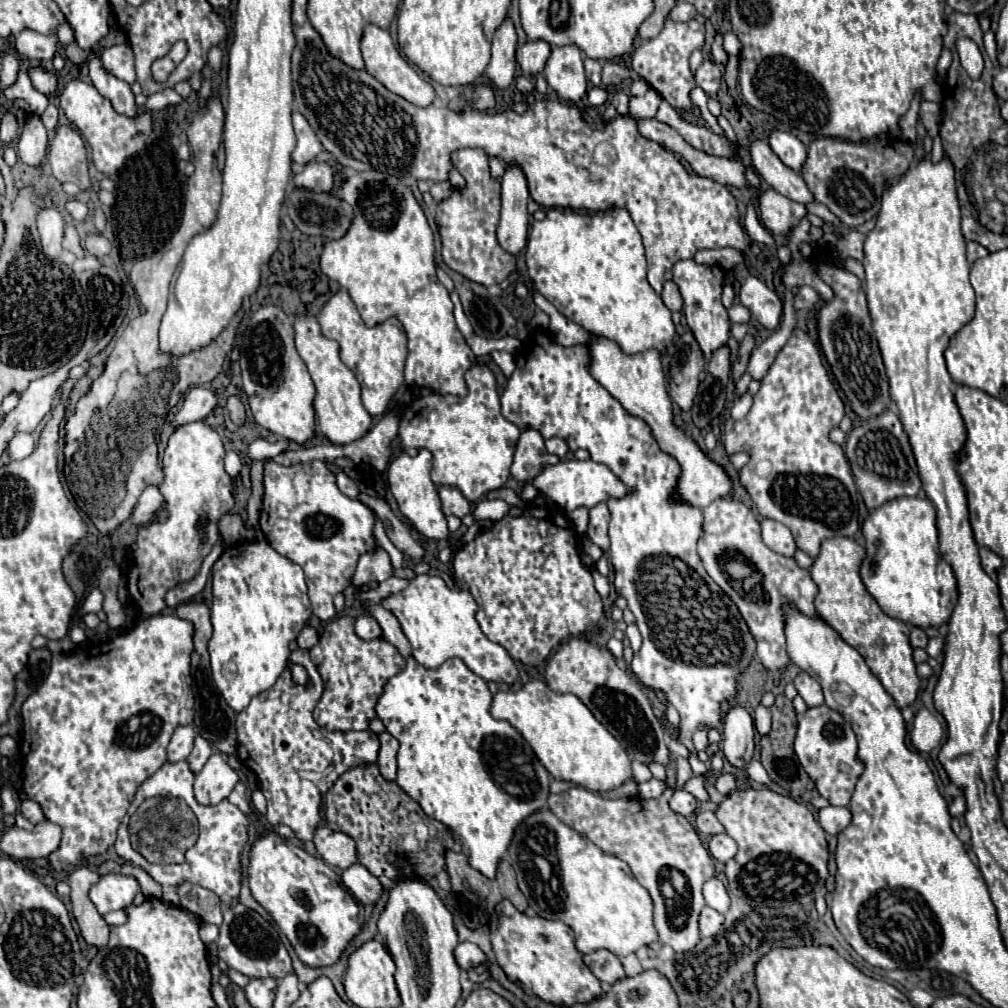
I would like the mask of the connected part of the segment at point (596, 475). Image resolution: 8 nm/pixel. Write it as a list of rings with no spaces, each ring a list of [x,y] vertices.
[[[563,459],[555,465],[543,465],[541,473],[529,481],[539,493],[545,493],[551,503],[565,513],[571,513],[577,507],[593,507],[609,497],[621,497],[627,495],[627,487],[611,473],[607,465],[595,463],[591,459],[577,461],[577,459]]]

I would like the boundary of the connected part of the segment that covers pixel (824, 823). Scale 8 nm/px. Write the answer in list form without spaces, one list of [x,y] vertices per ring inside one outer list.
[[[823,807],[819,809],[819,825],[823,827],[825,833],[829,835],[837,835],[841,829],[845,829],[849,825],[849,809],[847,807]]]

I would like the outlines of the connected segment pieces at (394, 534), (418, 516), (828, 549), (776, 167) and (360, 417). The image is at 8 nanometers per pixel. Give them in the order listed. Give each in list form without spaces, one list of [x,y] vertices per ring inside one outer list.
[[[359,493],[359,501],[365,503],[367,507],[371,507],[379,519],[383,521],[385,525],[385,531],[387,531],[387,537],[391,539],[391,543],[405,555],[413,557],[413,559],[421,559],[425,555],[425,549],[413,539],[409,527],[405,527],[397,517],[395,513],[391,511],[391,507],[387,505],[385,499],[379,499],[379,497],[369,497],[365,493]]]
[[[419,449],[417,455],[407,455],[407,451],[403,451],[401,455],[397,455],[389,461],[387,485],[393,493],[393,497],[397,499],[401,513],[413,523],[413,527],[419,533],[423,533],[425,537],[431,537],[431,539],[447,539],[449,537],[447,521],[441,511],[441,501],[437,499],[437,487],[431,481],[429,471],[431,471],[431,453],[427,449]]]
[[[831,537],[821,543],[819,555],[811,565],[811,579],[819,587],[815,597],[817,615],[829,623],[839,637],[859,651],[871,673],[881,681],[885,691],[895,699],[897,707],[907,707],[915,701],[919,691],[919,677],[915,673],[913,649],[909,645],[909,625],[887,617],[877,601],[865,589],[859,565],[865,557],[865,549],[851,537]]]
[[[753,139],[749,153],[751,153],[753,167],[757,169],[757,173],[761,175],[761,179],[769,187],[773,187],[781,195],[785,195],[785,197],[789,197],[791,201],[797,201],[797,203],[813,201],[813,195],[807,187],[807,183],[803,181],[803,177],[797,171],[789,169],[771,151],[771,147],[763,139]]]
[[[295,315],[295,347],[305,361],[309,375],[315,385],[315,415],[317,415],[317,433],[325,435],[335,445],[347,445],[361,439],[371,427],[371,415],[367,413],[361,387],[355,373],[339,359],[337,341],[327,339],[321,333],[317,317],[311,315]]]

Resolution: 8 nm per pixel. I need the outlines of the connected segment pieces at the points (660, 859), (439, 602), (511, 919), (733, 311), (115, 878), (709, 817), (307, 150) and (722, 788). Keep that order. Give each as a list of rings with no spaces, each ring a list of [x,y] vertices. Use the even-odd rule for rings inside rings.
[[[573,787],[569,791],[549,795],[549,809],[569,827],[585,835],[591,843],[601,847],[605,853],[615,855],[629,863],[635,879],[649,891],[653,899],[653,921],[655,929],[659,933],[659,941],[663,945],[673,947],[675,951],[691,951],[697,941],[699,941],[699,929],[697,929],[697,919],[699,913],[705,905],[705,899],[701,895],[701,887],[707,879],[713,877],[715,867],[713,859],[703,847],[697,831],[693,825],[687,821],[687,817],[677,815],[669,809],[667,801],[673,789],[665,791],[657,799],[605,799],[599,793],[593,793],[585,787]],[[661,867],[677,867],[681,873],[685,873],[691,889],[691,915],[687,917],[683,927],[673,927],[667,917],[665,909],[665,899],[659,893],[659,869]]]
[[[417,575],[407,589],[381,599],[381,605],[399,619],[401,629],[413,647],[413,657],[423,667],[437,669],[447,659],[457,657],[485,681],[511,685],[517,679],[517,667],[509,653],[501,645],[489,641],[479,629],[475,619],[477,605],[469,591],[451,591],[441,577]]]
[[[505,901],[505,923],[491,935],[493,957],[509,979],[521,985],[527,995],[537,995],[553,1005],[587,1003],[601,995],[601,981],[585,967],[581,953],[573,947],[573,931],[543,917],[527,917]]]
[[[737,303],[729,307],[729,321],[731,323],[747,323],[749,319],[751,319],[751,315],[749,315],[749,311],[745,307],[741,307]]]
[[[107,873],[89,889],[89,899],[101,915],[107,915],[111,911],[125,909],[129,903],[133,903],[137,891],[137,879],[121,873]]]
[[[699,811],[699,813],[697,813],[697,819],[695,819],[695,827],[697,827],[699,833],[703,833],[703,835],[707,835],[707,837],[723,831],[723,827],[721,827],[721,823],[717,821],[717,817],[715,817],[713,811]]]
[[[297,111],[293,113],[293,129],[295,129],[295,137],[297,137],[297,147],[293,151],[293,161],[307,165],[313,157],[317,157],[323,147],[317,139],[317,135],[313,135],[313,129],[309,127],[309,123],[305,123],[305,117]]]
[[[721,771],[721,773],[717,775],[717,779],[715,779],[715,787],[717,787],[717,791],[719,791],[721,795],[729,795],[729,793],[733,793],[733,789],[737,787],[737,777],[735,777],[733,773]]]

